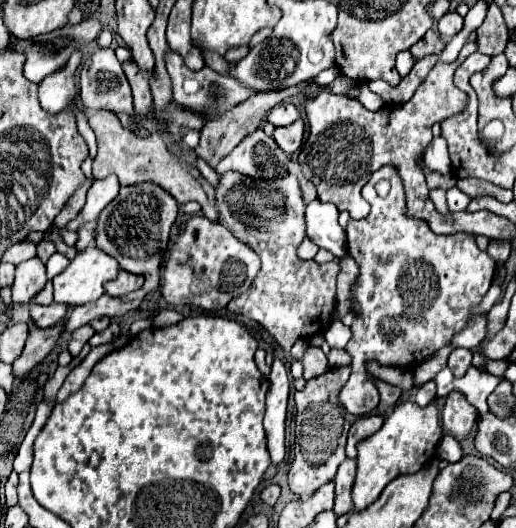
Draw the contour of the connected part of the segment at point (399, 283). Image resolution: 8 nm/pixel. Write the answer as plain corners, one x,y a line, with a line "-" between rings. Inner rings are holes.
381,167
379,171
375,171
371,179
365,183
361,194
367,203
371,203
371,211
365,219
359,221
349,219
345,227
347,253
359,265
359,277
351,289
351,303
349,303
349,311
357,315
351,325
353,339
345,347
347,353
351,355
353,373
347,385
339,393
339,401
355,417
363,417
379,405
379,393
375,383
371,381
371,375
365,369
365,361
377,359
381,365
391,365
391,367
415,367
427,361
441,347
449,345
451,337
467,325
467,321
471,319
469,309
481,303
483,295
489,291
495,271
495,261
491,261
487,251
481,251
477,247
473,235
467,233
437,235
429,229
425,221
409,219
405,215
403,185
393,167
-
381,181
389,183
385,195
379,193
377,187

